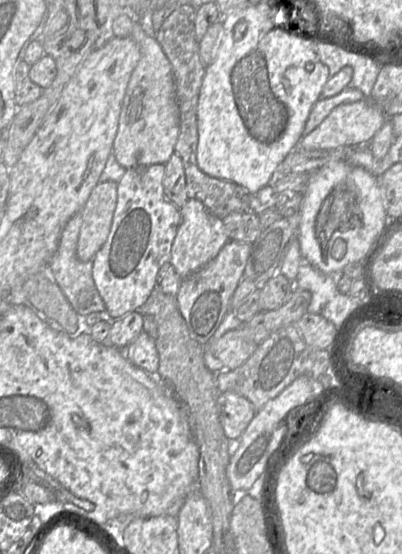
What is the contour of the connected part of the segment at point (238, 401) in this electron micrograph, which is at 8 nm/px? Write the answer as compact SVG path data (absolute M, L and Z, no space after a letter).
M223 392L218 397L219 417L228 439L239 439L256 410L251 402L235 392Z

